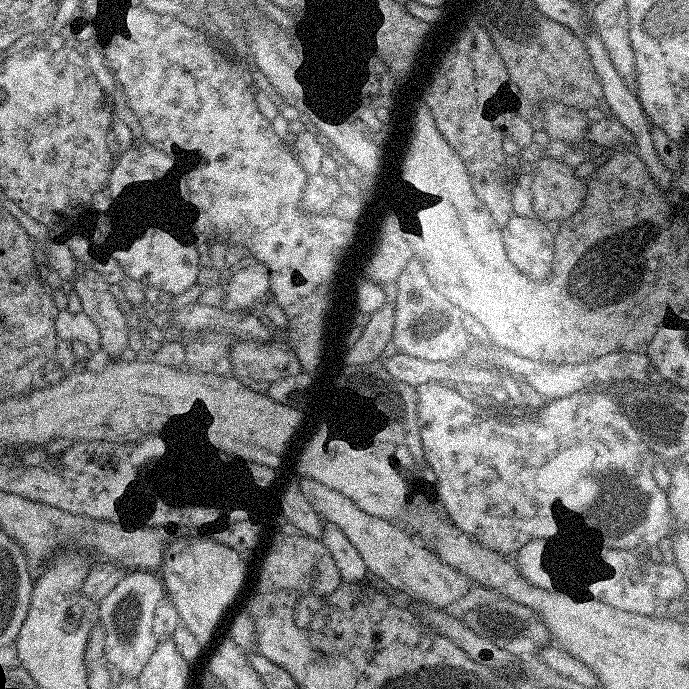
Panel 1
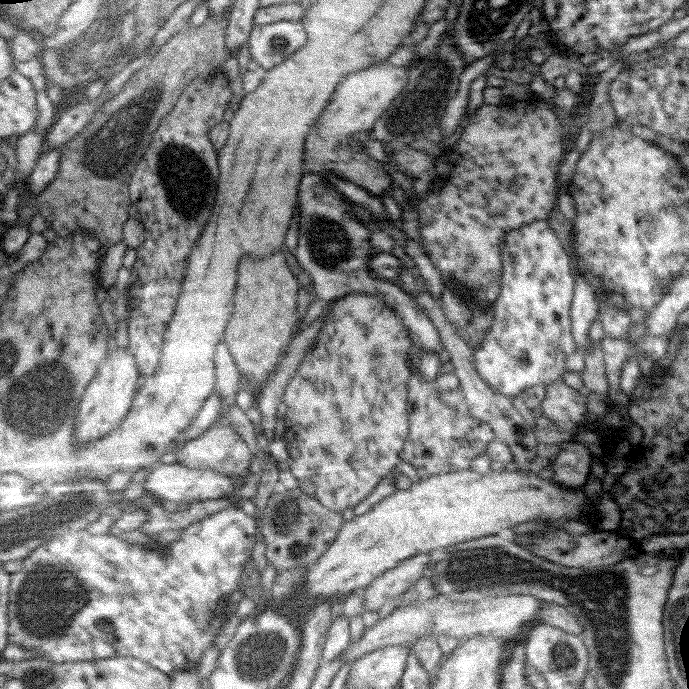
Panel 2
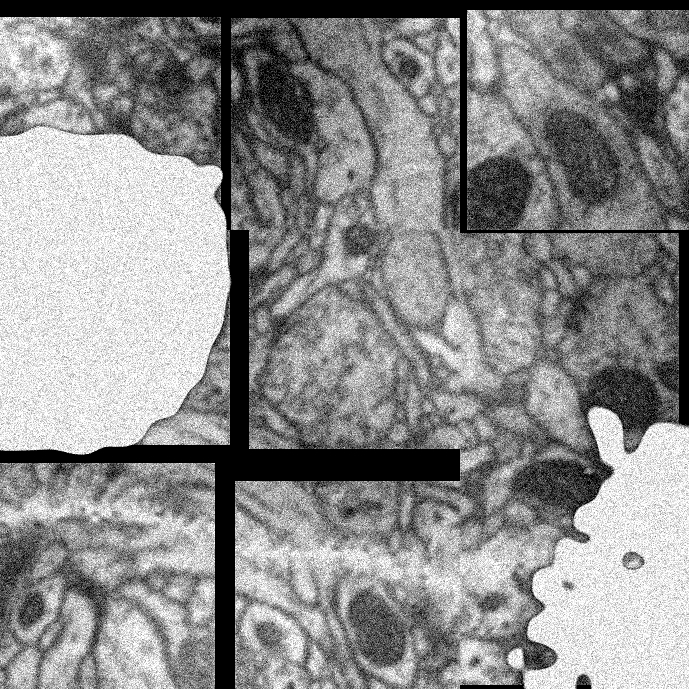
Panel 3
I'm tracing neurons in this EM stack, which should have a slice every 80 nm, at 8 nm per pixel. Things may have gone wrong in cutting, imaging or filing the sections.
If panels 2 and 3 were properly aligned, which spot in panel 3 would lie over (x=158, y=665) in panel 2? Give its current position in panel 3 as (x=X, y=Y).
(x=457, y=660)

